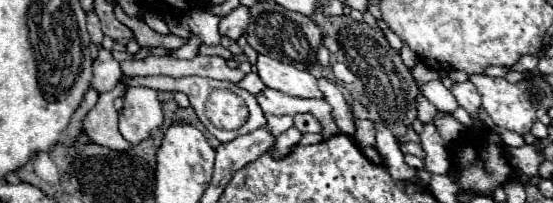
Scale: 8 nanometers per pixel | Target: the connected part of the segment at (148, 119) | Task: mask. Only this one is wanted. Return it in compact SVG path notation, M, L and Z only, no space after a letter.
M128 87L124 95L124 109L120 111L120 133L132 145L148 139L154 129L162 127L162 103L154 89Z

